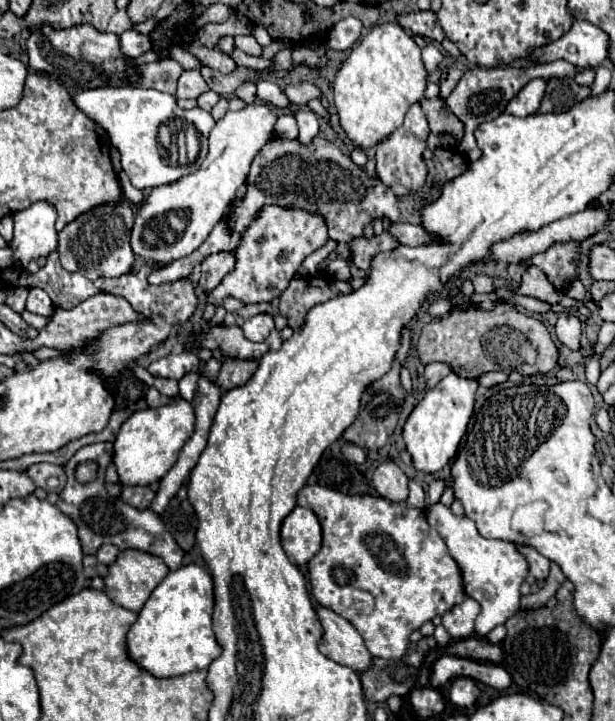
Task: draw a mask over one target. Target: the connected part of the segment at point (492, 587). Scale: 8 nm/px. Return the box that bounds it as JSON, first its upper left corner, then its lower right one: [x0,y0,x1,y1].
[426,503,528,635]

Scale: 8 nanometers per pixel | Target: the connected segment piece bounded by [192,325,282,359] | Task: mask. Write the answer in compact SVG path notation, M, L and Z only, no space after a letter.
M212 327L206 335L198 335L192 339L194 347L202 345L206 349L220 349L224 355L228 357L236 357L236 359L260 359L264 353L268 351L276 351L282 345L282 337L280 331L274 329L266 341L262 343L250 343L240 327Z

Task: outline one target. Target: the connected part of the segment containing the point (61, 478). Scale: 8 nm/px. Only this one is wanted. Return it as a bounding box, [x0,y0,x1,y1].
[26,463,66,491]

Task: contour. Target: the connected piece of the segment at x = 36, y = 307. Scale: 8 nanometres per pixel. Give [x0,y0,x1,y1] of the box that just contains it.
[26,289,54,317]

